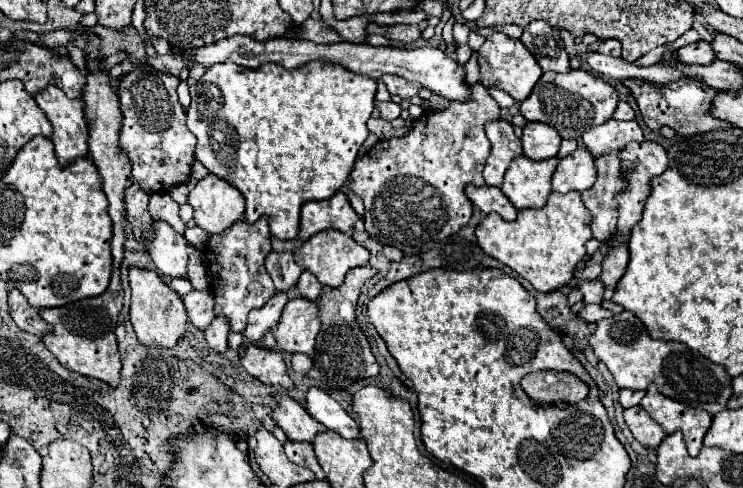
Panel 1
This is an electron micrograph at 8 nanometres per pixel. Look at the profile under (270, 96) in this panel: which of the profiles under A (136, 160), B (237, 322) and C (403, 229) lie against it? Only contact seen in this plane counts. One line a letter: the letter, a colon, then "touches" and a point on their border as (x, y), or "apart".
A: touches (192, 134)
B: touches (257, 220)
C: touches (353, 166)

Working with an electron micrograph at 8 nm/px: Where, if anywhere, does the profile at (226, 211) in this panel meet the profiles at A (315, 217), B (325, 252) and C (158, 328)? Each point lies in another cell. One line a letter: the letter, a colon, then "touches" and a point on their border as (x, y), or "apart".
A: apart
B: apart
C: apart

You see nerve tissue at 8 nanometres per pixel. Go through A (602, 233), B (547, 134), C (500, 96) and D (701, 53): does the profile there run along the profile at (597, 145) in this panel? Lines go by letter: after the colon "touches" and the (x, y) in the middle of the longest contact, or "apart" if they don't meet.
A: touches (606, 154)
B: apart
C: apart
D: apart

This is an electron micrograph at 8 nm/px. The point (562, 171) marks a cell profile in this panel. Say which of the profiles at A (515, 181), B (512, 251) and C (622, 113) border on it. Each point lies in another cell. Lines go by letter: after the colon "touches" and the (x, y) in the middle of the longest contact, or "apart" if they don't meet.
A: touches (553, 174)
B: touches (566, 192)
C: apart

